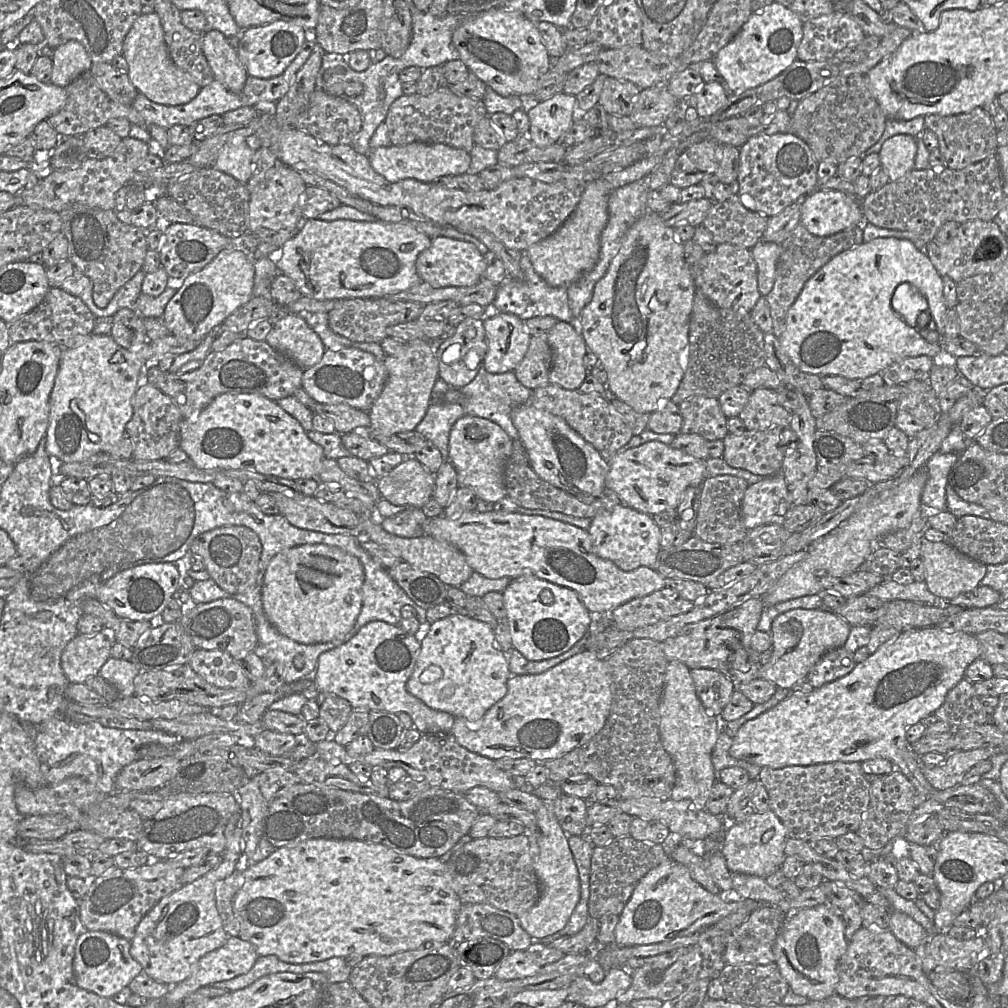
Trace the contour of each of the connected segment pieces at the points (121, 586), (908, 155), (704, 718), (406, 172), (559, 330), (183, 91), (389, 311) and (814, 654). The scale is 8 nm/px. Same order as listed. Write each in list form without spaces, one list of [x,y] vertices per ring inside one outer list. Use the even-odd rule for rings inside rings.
[[[172,562],[148,563],[125,569],[106,581],[96,593],[95,598],[111,608],[120,619],[149,621],[161,615],[180,584],[180,573]]]
[[[898,134],[888,138],[879,151],[880,167],[894,182],[915,169],[917,143],[914,136]]]
[[[677,660],[669,661],[667,664],[660,703],[659,735],[676,772],[676,782],[670,800],[689,800],[696,810],[705,810],[716,782],[711,755],[721,732],[720,720],[707,713],[697,695],[690,670]]]
[[[414,142],[405,146],[391,145],[378,147],[368,153],[372,168],[386,180],[397,182],[403,179],[415,179],[424,183],[431,183],[443,176],[456,176],[469,171],[470,153],[453,148],[445,144],[426,144]]]
[[[558,321],[546,335],[552,353],[550,383],[568,390],[579,390],[589,373],[585,365],[588,348],[582,334],[570,324]]]
[[[142,13],[135,20],[124,39],[122,55],[128,63],[127,74],[132,84],[153,102],[169,106],[182,105],[193,100],[201,90],[201,87],[172,61],[157,13]]]
[[[386,297],[338,299],[327,312],[329,327],[333,332],[355,342],[379,343],[387,337],[387,328],[416,321],[424,307],[418,302],[394,301]]]
[[[826,608],[793,609],[777,616],[771,626],[772,656],[770,661],[759,667],[758,678],[773,683],[777,688],[791,690],[797,683],[806,680],[812,667],[830,650],[842,647],[851,630],[851,626],[842,618]]]

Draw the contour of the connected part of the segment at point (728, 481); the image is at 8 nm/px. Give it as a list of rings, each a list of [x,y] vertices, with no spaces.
[[[733,475],[706,476],[701,484],[701,498],[693,535],[715,544],[733,544],[742,541],[748,529],[742,521],[741,504],[748,484]]]

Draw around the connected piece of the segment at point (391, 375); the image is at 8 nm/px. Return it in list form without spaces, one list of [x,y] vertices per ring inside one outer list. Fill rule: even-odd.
[[[414,339],[406,343],[405,348],[396,355],[386,356],[387,369],[385,386],[369,410],[370,426],[362,432],[392,435],[415,431],[433,402],[433,388],[439,379],[439,363],[427,339]]]

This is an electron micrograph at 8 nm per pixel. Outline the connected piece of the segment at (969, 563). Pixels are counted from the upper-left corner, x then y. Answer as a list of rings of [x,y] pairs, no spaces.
[[[922,538],[920,558],[926,570],[925,583],[929,591],[941,602],[973,590],[980,585],[981,580],[986,574],[986,564],[960,553],[945,541],[931,542]]]

